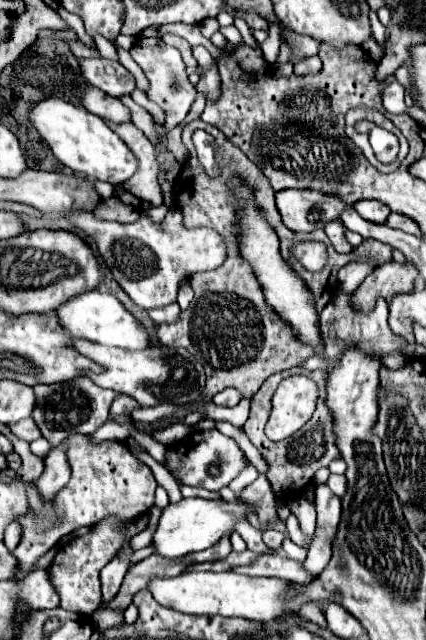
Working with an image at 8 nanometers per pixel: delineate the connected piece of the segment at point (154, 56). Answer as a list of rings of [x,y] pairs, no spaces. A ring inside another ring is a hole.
[[[140,38],[132,50],[130,50],[134,62],[144,70],[146,78],[150,80],[150,88],[146,92],[146,96],[156,102],[164,112],[166,112],[166,130],[174,128],[176,124],[180,124],[190,106],[194,104],[196,100],[196,88],[190,84],[188,80],[188,74],[186,74],[186,66],[182,62],[182,56],[180,56],[180,50],[172,48],[172,46],[166,46],[162,42],[162,38]]]

